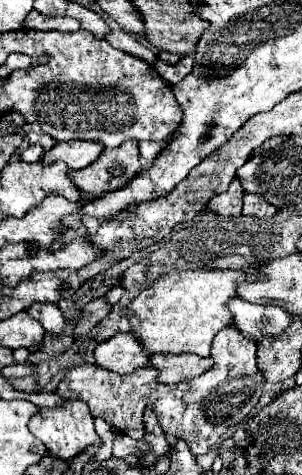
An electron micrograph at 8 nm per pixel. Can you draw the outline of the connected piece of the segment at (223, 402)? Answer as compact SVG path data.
M235 326L223 328L215 336L211 356L215 366L205 372L205 376L177 386L159 382L155 368L141 368L133 374L121 376L97 364L83 364L67 372L57 386L57 394L69 400L83 400L93 418L105 418L113 428L133 440L143 440L143 414L151 406L169 446L175 446L177 440L185 440L191 454L197 458L207 454L231 426L241 424L247 418L247 414L257 406L265 384L265 378L257 368L257 344L245 340Z

